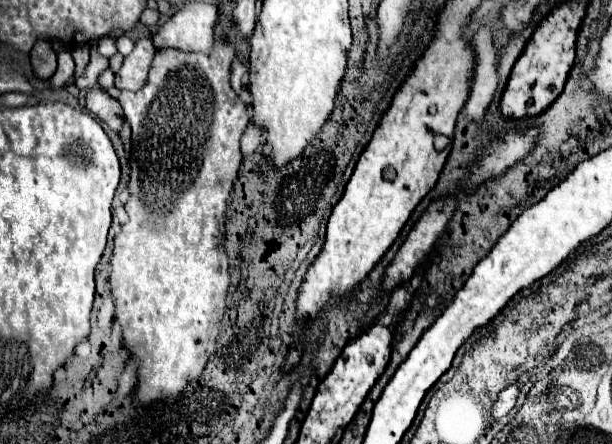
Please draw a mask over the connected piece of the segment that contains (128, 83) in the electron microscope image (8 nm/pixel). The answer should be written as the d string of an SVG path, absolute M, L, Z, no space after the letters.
M141 37L135 43L135 49L125 57L123 67L115 73L115 87L139 91L147 81L147 71L153 55L155 55L153 41L147 37Z

